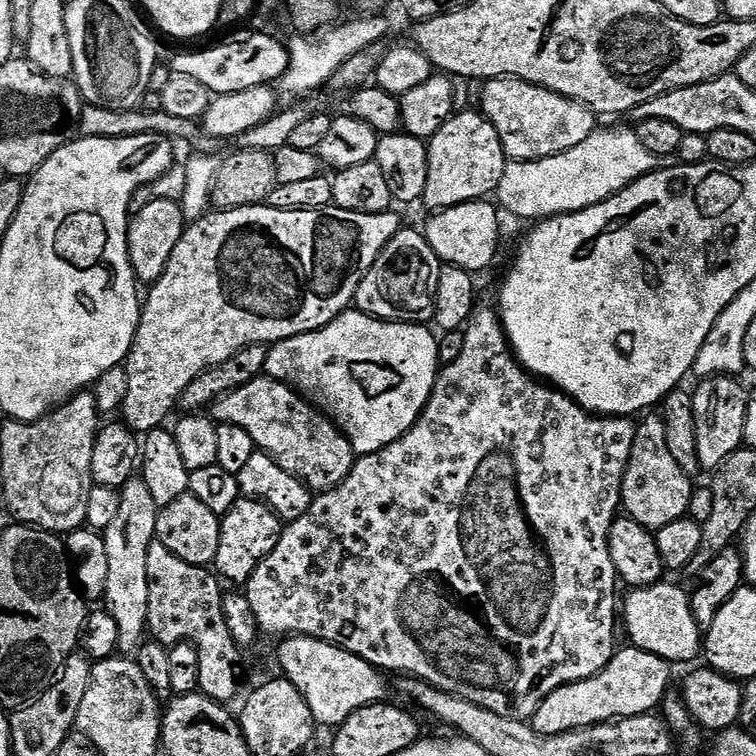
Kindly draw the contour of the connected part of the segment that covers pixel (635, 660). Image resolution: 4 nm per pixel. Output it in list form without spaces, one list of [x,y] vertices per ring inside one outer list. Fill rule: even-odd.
[[[623,648],[613,655],[610,663],[598,675],[562,686],[547,696],[542,706],[538,706],[534,717],[536,731],[543,736],[557,736],[576,728],[606,724],[625,716],[647,716],[659,709],[664,697],[670,692],[668,679],[671,678],[673,669],[669,661],[641,648]]]

